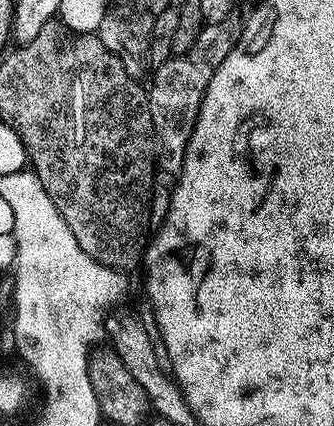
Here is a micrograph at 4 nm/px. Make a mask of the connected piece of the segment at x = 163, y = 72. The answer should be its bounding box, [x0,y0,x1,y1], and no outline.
[147,17,242,208]

